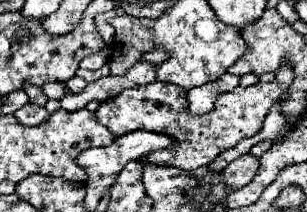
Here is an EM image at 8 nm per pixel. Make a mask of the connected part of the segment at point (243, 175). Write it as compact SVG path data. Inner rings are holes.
M245 153L223 169L223 179L225 179L227 187L233 187L233 191L235 191L235 189L243 187L245 183L249 183L257 169L259 169L259 157Z

